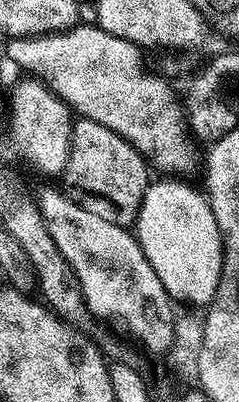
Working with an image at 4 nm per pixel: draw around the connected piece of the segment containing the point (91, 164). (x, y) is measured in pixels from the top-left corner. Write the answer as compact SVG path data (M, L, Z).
M78 117L69 133L69 159L65 165L63 181L64 189L70 198L78 205L90 212L95 212L111 224L126 228L132 227L137 220L137 213L141 210L141 201L145 199L145 189L151 185L150 167L147 159L138 152L123 136L117 135L110 128L97 124L94 120Z

